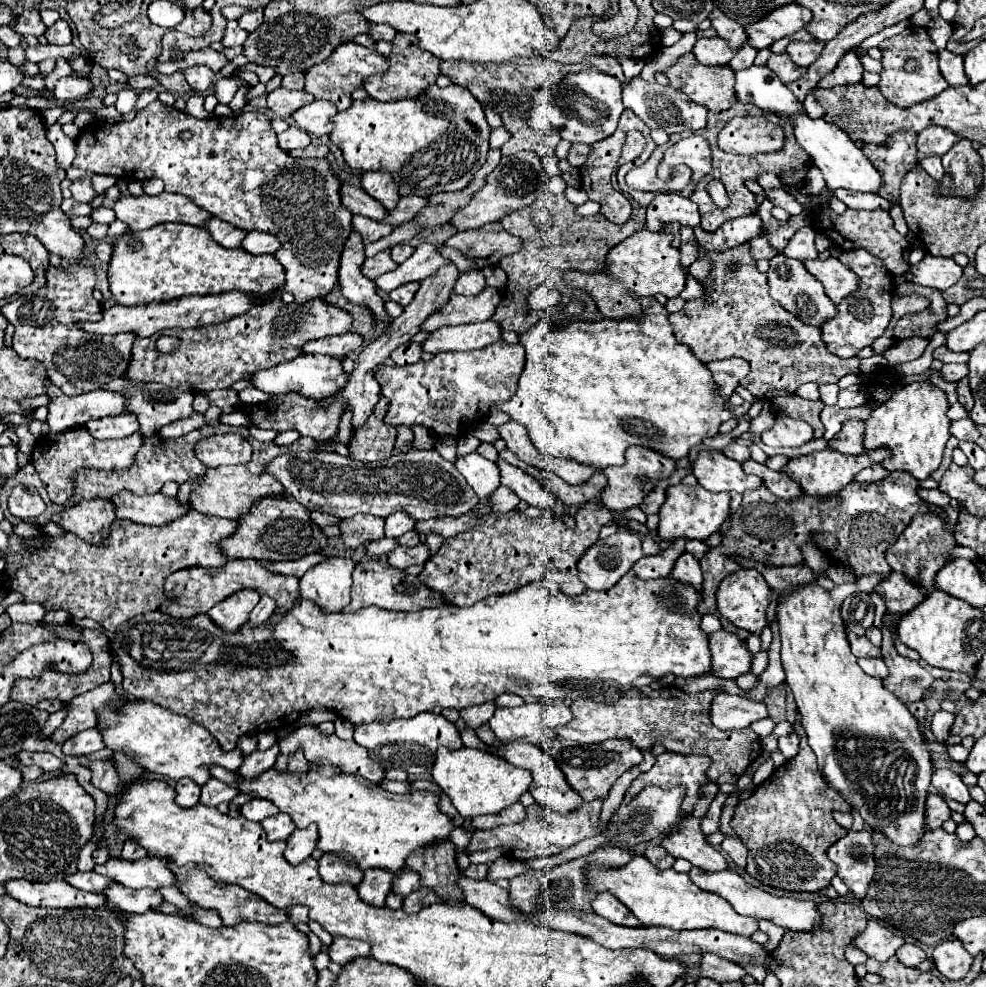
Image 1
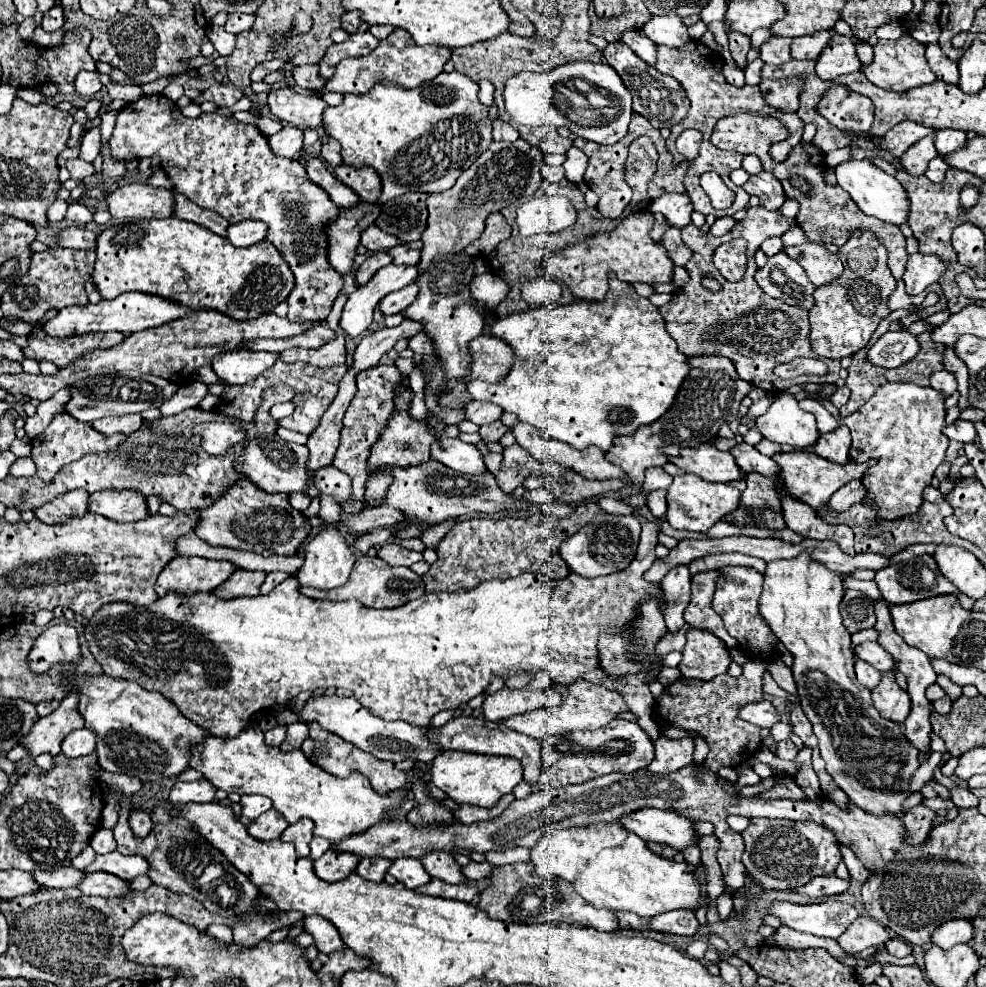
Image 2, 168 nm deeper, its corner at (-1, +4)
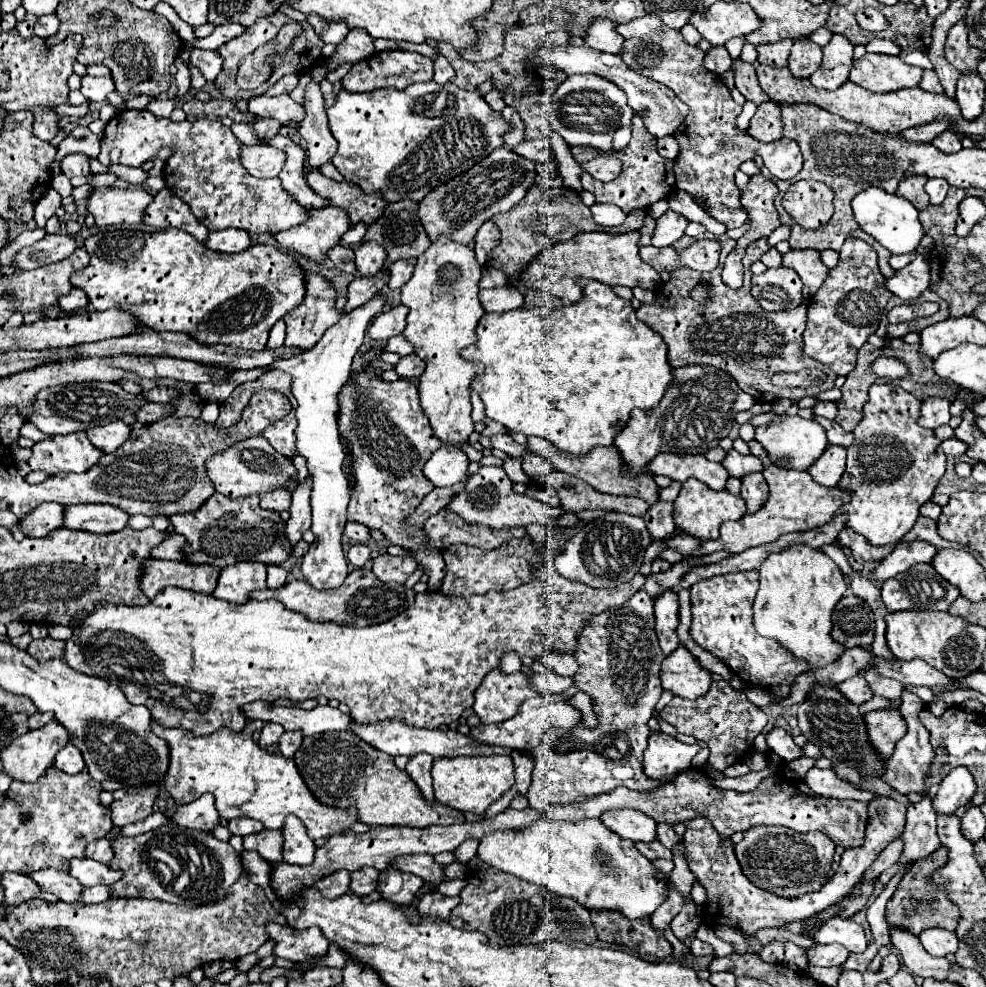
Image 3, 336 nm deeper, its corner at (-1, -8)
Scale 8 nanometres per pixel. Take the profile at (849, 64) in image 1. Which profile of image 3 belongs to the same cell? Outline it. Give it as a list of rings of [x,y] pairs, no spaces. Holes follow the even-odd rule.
[[[834,35],[832,41],[822,49],[822,65],[810,75],[810,81],[816,87],[828,91],[834,91],[844,85],[852,67],[852,49],[852,43],[844,35]]]

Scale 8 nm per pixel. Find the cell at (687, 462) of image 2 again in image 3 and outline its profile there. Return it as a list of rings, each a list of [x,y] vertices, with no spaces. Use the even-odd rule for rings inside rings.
[[[674,453],[656,455],[656,459],[648,463],[648,471],[652,475],[666,475],[680,483],[694,477],[714,491],[724,491],[726,481],[730,477],[722,463],[712,463],[704,455],[674,455]]]

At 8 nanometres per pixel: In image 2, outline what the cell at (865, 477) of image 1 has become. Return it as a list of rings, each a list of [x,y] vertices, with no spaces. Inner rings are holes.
[[[850,481],[850,483],[846,483],[844,487],[840,487],[840,489],[832,495],[832,499],[830,499],[830,503],[828,503],[828,509],[836,511],[836,513],[848,511],[852,505],[860,503],[860,501],[864,499],[864,495],[866,495],[866,491],[864,491],[864,487],[862,487],[862,481]]]

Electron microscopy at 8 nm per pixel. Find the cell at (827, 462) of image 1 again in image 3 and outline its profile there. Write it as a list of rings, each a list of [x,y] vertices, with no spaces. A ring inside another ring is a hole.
[[[770,463],[764,471],[766,483],[770,487],[770,497],[764,503],[764,507],[756,513],[746,513],[742,519],[724,523],[720,527],[720,539],[716,541],[704,541],[700,551],[696,555],[708,555],[714,551],[730,551],[730,553],[740,553],[756,545],[766,545],[776,541],[780,535],[792,533],[792,531],[808,531],[814,527],[820,527],[828,523],[840,511],[842,505],[850,501],[850,493],[840,489],[840,487],[824,487],[812,479],[808,471],[796,471],[796,469],[782,469]]]

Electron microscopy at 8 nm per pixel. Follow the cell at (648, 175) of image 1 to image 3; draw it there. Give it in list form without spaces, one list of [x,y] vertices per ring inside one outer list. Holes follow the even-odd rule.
[[[664,27],[664,33],[664,39],[658,35],[650,35],[648,39],[626,39],[622,59],[634,71],[640,71],[642,75],[670,87],[690,107],[684,123],[674,133],[680,145],[680,153],[674,161],[676,187],[694,199],[700,199],[702,209],[726,227],[740,227],[748,217],[746,211],[740,209],[738,191],[734,187],[734,173],[738,171],[740,163],[760,155],[772,176],[790,181],[802,169],[800,147],[788,137],[762,143],[748,131],[740,131],[736,127],[736,117],[740,115],[742,105],[730,97],[728,87],[718,75],[704,69],[704,51],[688,45],[680,31]]]

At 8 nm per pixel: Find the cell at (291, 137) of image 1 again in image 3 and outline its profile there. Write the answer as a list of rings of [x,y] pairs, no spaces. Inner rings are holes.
[[[272,145],[242,147],[240,159],[248,173],[254,177],[278,177],[278,173],[284,169],[286,153]]]

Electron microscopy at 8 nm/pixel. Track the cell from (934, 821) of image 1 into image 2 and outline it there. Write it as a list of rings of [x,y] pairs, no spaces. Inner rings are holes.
[[[924,805],[912,807],[902,817],[902,823],[906,827],[906,841],[904,843],[908,843],[908,845],[920,845],[926,839],[934,819],[936,819],[936,813],[930,811],[928,807],[924,807]]]

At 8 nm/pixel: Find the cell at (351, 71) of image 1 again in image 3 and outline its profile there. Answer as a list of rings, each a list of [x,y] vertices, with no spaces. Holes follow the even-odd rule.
[[[352,29],[346,35],[344,43],[340,43],[338,49],[336,49],[336,53],[328,59],[328,67],[336,69],[336,67],[340,67],[344,63],[358,63],[358,61],[368,59],[372,53],[374,53],[372,37],[366,31]]]

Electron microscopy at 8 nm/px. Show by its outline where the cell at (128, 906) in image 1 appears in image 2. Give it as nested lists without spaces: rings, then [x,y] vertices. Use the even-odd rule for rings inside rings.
[[[84,873],[84,879],[80,881],[80,887],[78,887],[84,895],[98,895],[98,897],[122,897],[126,895],[130,889],[128,889],[128,883],[122,881],[120,877],[114,877],[114,875],[108,875],[108,873]]]

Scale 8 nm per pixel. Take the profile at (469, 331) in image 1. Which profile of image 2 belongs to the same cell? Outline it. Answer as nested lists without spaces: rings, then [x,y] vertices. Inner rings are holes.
[[[416,333],[408,341],[408,349],[412,349],[414,353],[420,353],[420,355],[426,355],[426,353],[432,353],[432,341],[424,333]]]

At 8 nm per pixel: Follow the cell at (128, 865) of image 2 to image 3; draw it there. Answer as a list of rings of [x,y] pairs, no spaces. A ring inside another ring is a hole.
[[[74,859],[70,863],[70,873],[84,885],[114,885],[118,879],[122,879],[120,871],[114,871],[112,867],[98,863],[94,859]]]

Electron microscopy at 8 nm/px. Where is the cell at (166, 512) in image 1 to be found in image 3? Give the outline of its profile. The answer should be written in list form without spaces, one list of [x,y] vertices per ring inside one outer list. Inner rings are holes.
[[[90,503],[90,505],[72,505],[66,507],[64,527],[90,531],[90,533],[116,533],[128,527],[130,515],[112,505]]]

